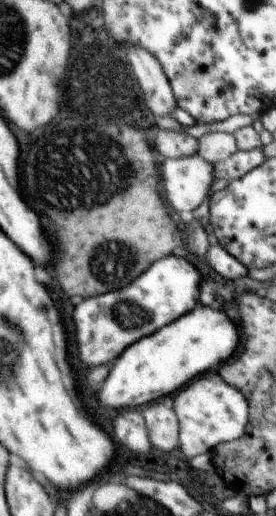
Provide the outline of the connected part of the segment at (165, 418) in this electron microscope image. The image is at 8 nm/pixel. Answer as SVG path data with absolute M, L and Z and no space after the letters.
M164 401L148 404L140 409L146 417L147 430L151 432L153 449L164 453L177 451L179 447L179 421L175 408Z

